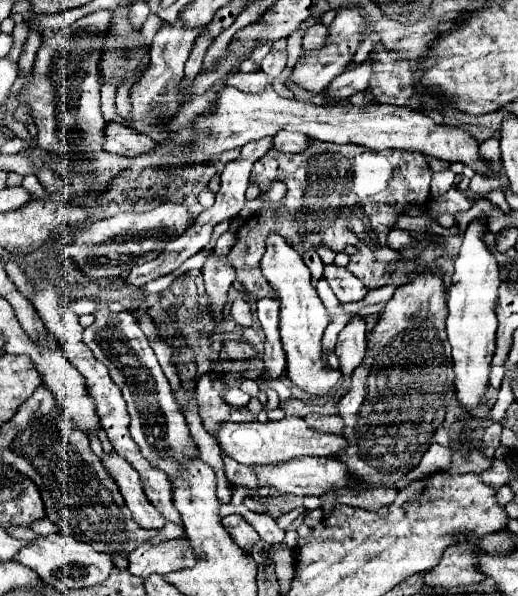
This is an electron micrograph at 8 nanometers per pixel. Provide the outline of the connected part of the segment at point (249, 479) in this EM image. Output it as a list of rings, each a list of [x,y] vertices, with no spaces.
[[[223,455],[223,461],[225,461],[225,475],[227,475],[227,479],[229,479],[233,485],[257,487],[257,479],[255,479],[255,475],[251,473],[251,467],[241,465],[241,463],[225,457],[225,455]]]

